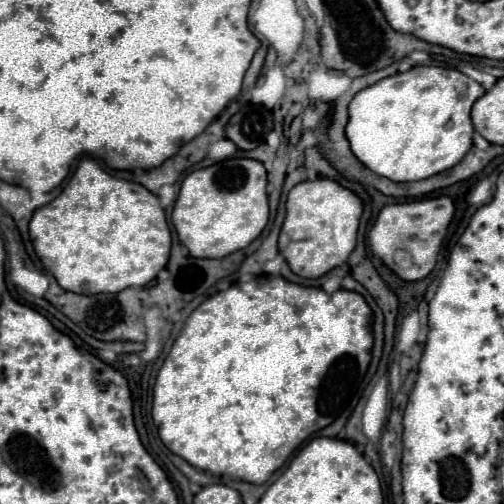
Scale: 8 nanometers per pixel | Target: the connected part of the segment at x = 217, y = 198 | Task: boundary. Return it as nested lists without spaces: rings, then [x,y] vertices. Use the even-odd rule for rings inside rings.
[[[225,159],[189,173],[181,183],[171,221],[191,257],[213,259],[245,249],[269,221],[267,171],[263,163],[257,159]]]

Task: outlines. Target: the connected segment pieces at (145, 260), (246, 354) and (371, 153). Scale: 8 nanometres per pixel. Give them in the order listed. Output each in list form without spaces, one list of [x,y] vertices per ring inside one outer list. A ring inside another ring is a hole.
[[[83,159],[61,195],[33,213],[29,233],[37,257],[51,269],[57,283],[65,291],[79,295],[119,293],[127,287],[145,287],[161,269],[165,269],[171,251],[171,233],[159,199],[139,183],[111,177],[99,169],[93,159]]]
[[[261,275],[247,283],[235,283],[225,291],[219,291],[205,299],[185,321],[183,333],[175,339],[169,357],[165,359],[163,367],[159,369],[159,375],[155,379],[153,387],[153,421],[159,429],[161,441],[167,445],[169,451],[183,457],[187,463],[191,463],[197,469],[205,469],[217,475],[229,475],[237,477],[249,483],[265,483],[277,469],[285,465],[285,461],[293,455],[293,451],[315,431],[327,427],[333,423],[345,407],[353,401],[353,397],[359,393],[359,387],[363,383],[365,371],[371,361],[371,347],[373,347],[373,329],[371,329],[371,309],[365,303],[365,299],[347,289],[339,289],[335,293],[327,293],[319,287],[303,287],[297,283],[291,283],[283,279],[281,275]]]
[[[413,67],[413,69],[409,69],[407,73],[397,73],[397,75],[393,75],[393,77],[385,77],[385,79],[381,79],[381,81],[377,81],[375,85],[371,85],[371,87],[367,87],[367,89],[363,89],[363,91],[359,91],[355,97],[353,97],[353,101],[351,101],[351,105],[349,105],[349,123],[347,123],[347,139],[349,139],[349,143],[351,143],[351,151],[355,153],[355,157],[363,163],[363,165],[367,165],[371,171],[375,171],[375,173],[379,173],[381,177],[387,177],[387,179],[391,179],[391,181],[421,181],[421,179],[427,179],[427,177],[431,177],[431,175],[437,175],[437,173],[441,173],[441,171],[445,171],[445,169],[451,169],[453,165],[457,165],[461,159],[463,159],[463,155],[471,149],[471,139],[473,139],[473,125],[471,125],[471,117],[469,117],[469,113],[471,113],[471,107],[473,107],[473,103],[481,97],[485,93],[485,89],[477,83],[477,81],[473,81],[471,77],[467,77],[467,75],[463,75],[463,73],[459,73],[459,71],[455,71],[455,69],[445,69],[445,67]]]

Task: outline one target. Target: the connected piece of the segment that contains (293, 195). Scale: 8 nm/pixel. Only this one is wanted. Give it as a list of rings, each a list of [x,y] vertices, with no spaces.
[[[317,177],[313,181],[303,181],[295,185],[287,195],[287,217],[283,221],[279,235],[279,251],[287,259],[291,271],[297,273],[299,277],[321,277],[333,267],[343,265],[349,259],[351,251],[355,249],[361,215],[363,215],[363,201],[359,199],[359,195],[353,193],[351,189],[345,189],[341,183],[329,177]]]

